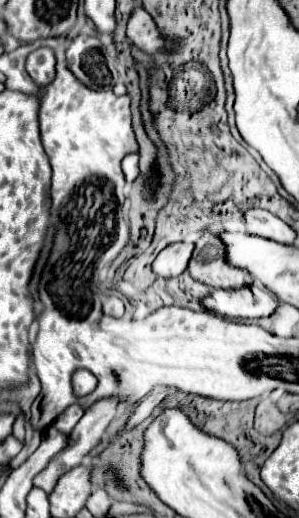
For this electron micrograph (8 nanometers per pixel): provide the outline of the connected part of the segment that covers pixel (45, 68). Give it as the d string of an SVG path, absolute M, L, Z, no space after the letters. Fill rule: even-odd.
M38 48L34 50L28 58L26 58L26 70L34 75L34 82L38 86L46 86L50 84L50 80L54 80L54 52L50 48Z

